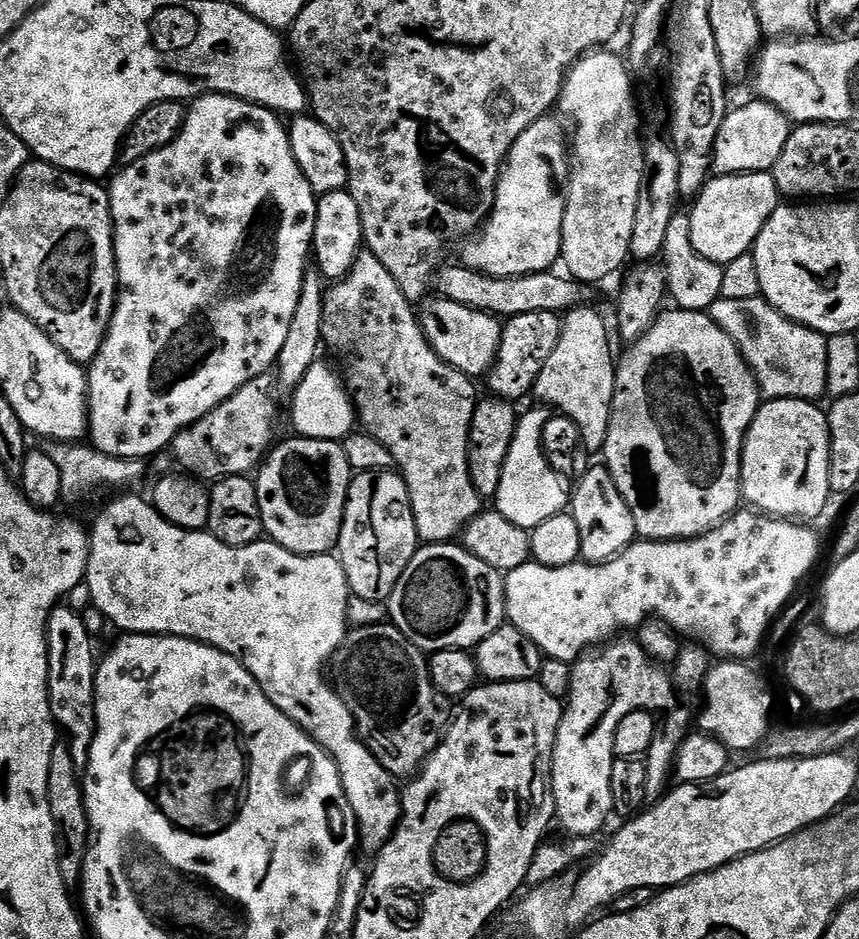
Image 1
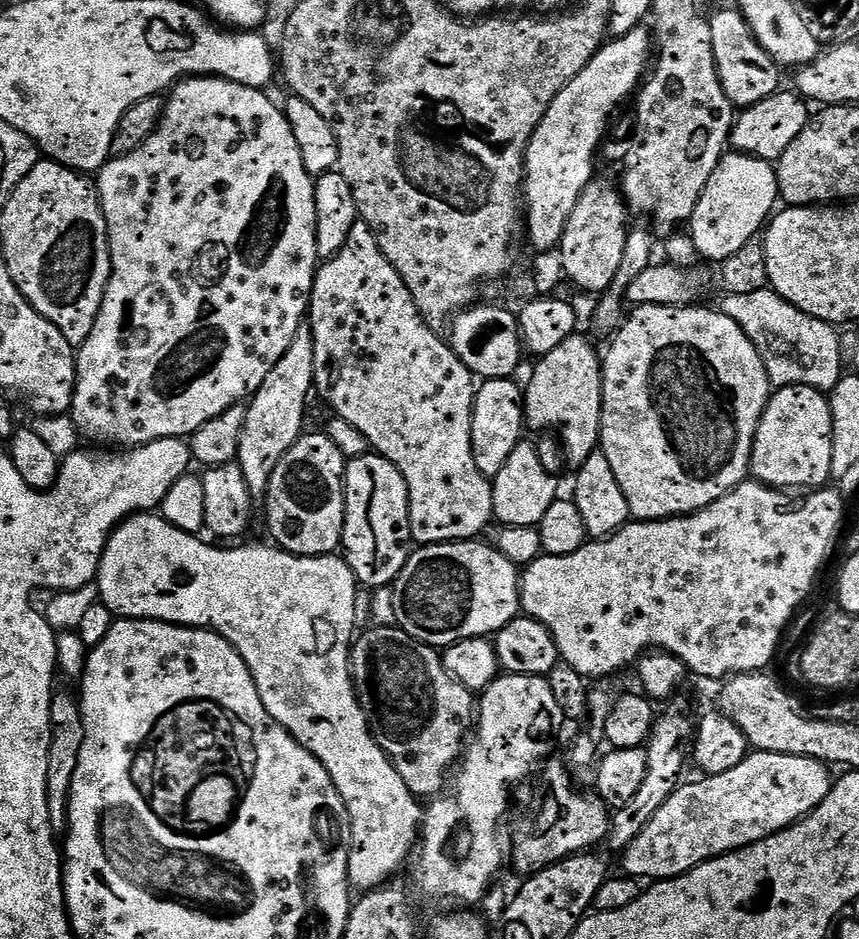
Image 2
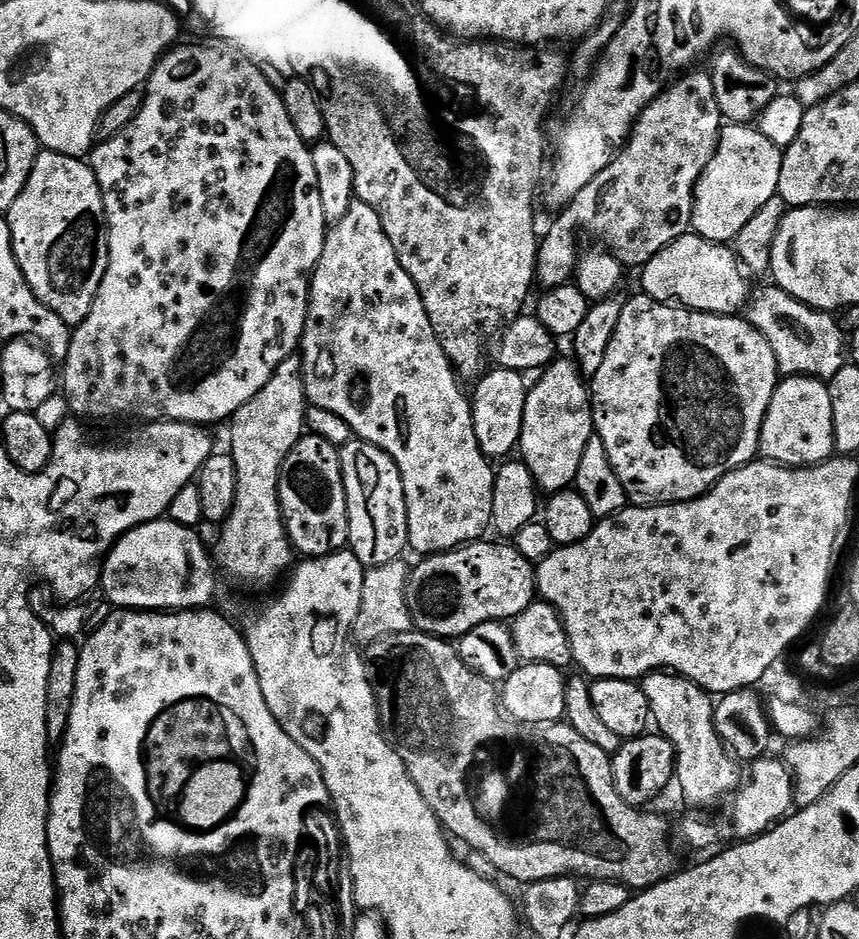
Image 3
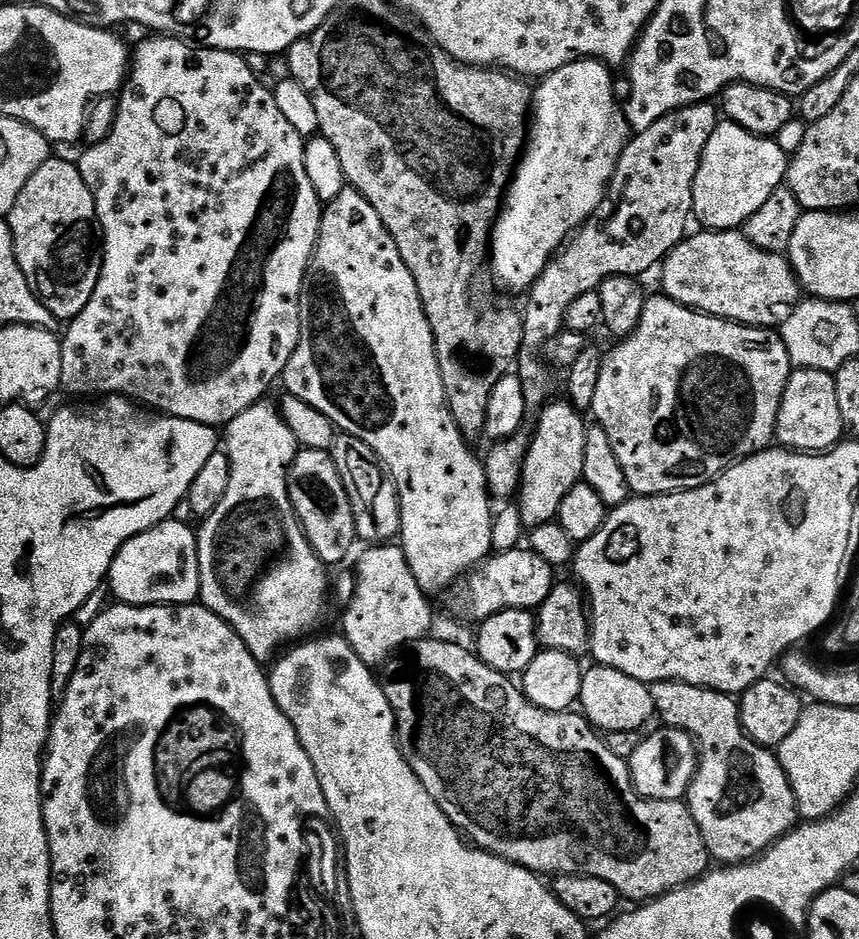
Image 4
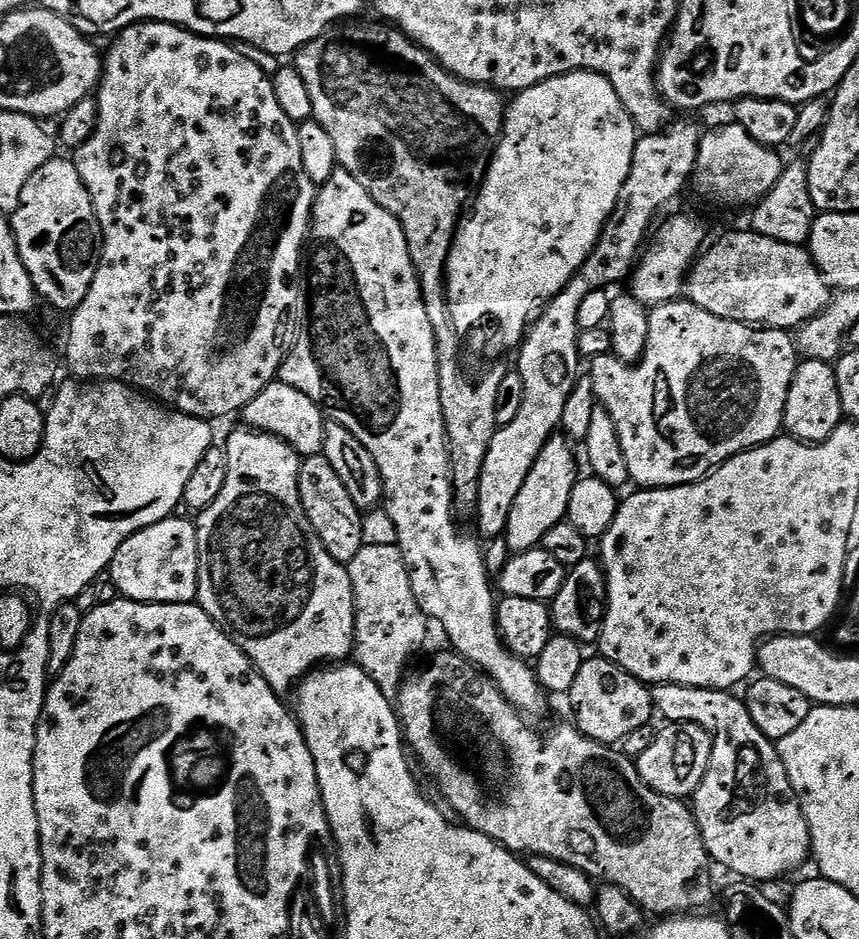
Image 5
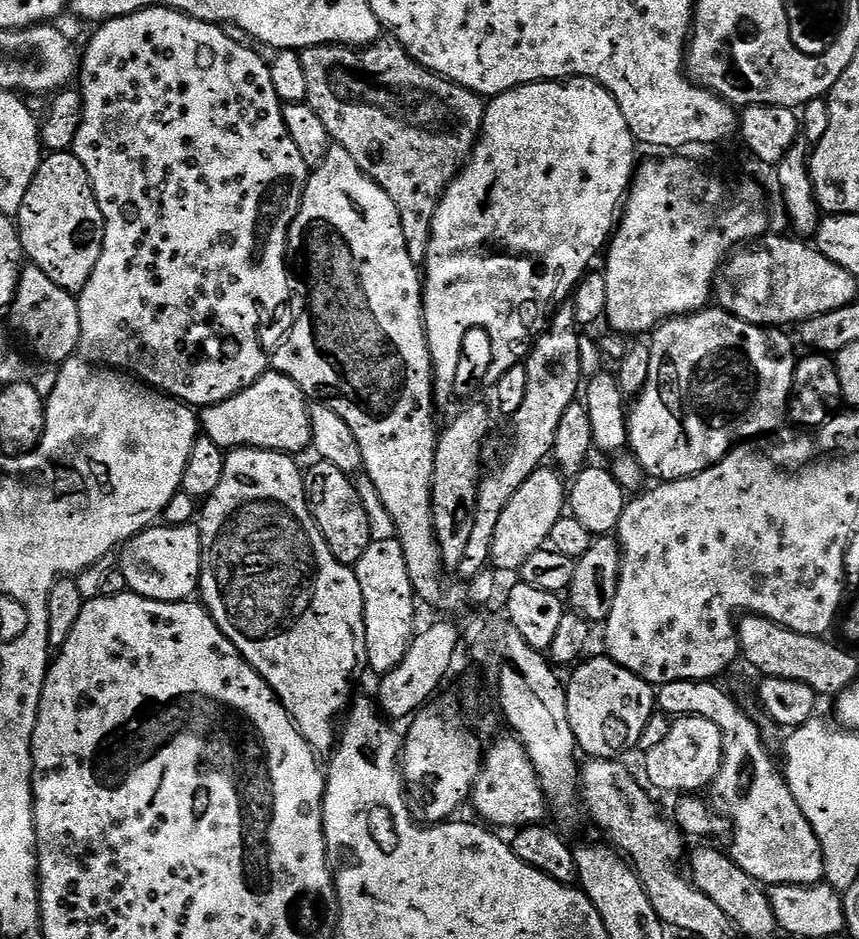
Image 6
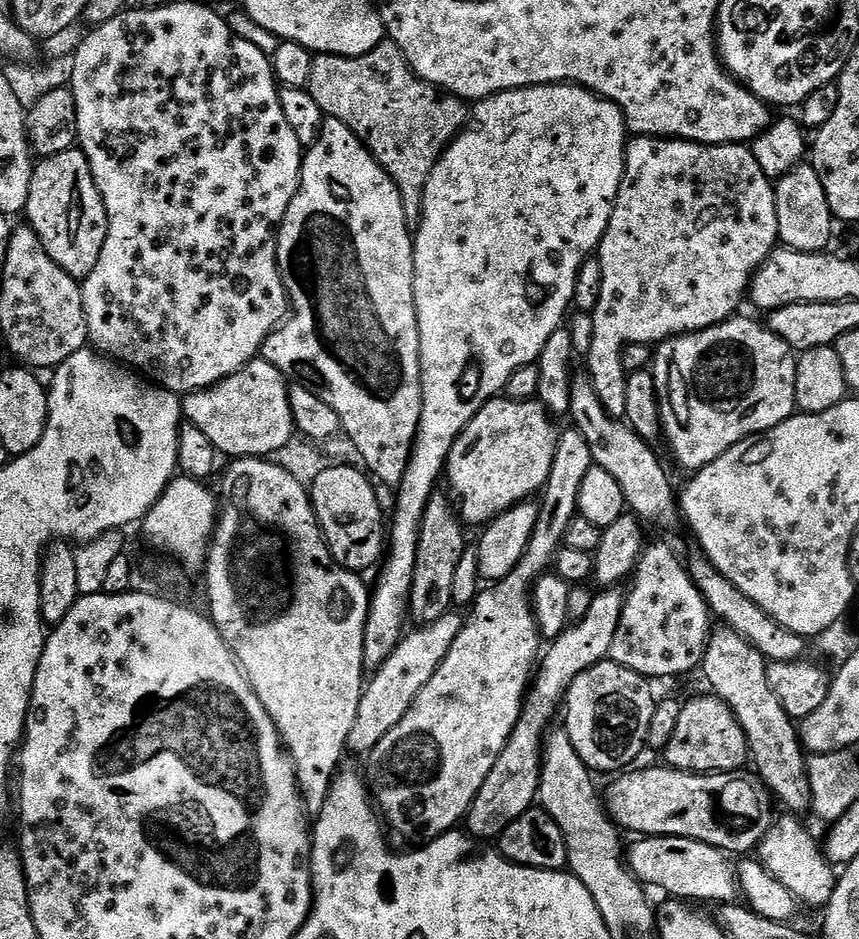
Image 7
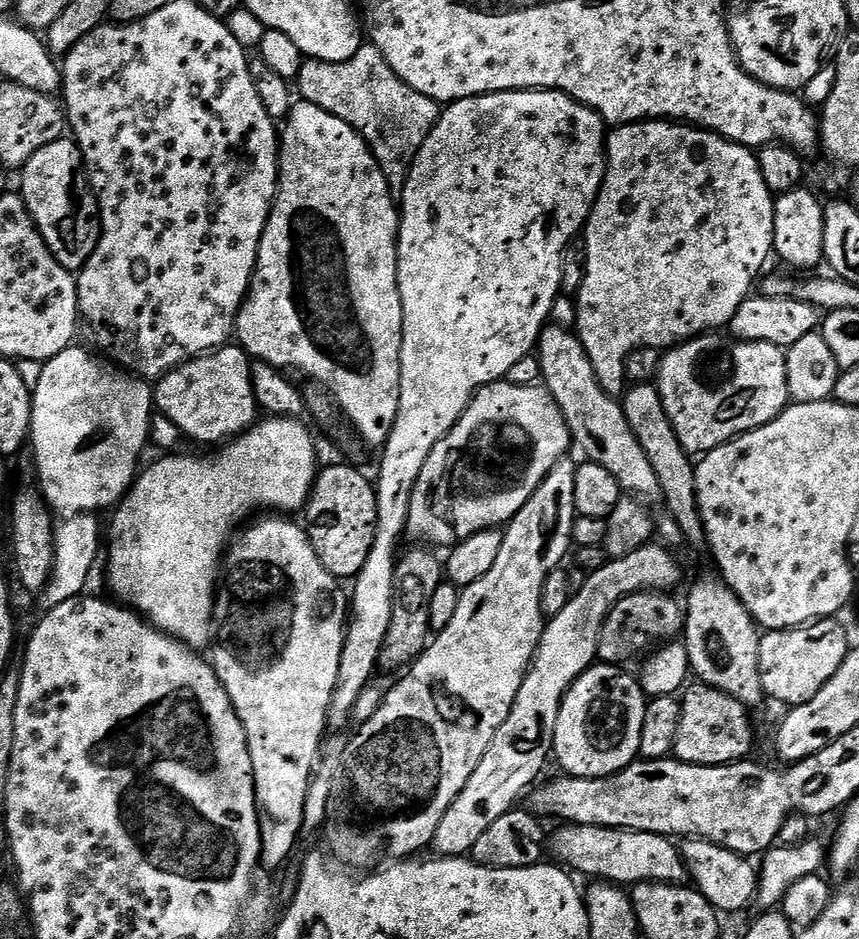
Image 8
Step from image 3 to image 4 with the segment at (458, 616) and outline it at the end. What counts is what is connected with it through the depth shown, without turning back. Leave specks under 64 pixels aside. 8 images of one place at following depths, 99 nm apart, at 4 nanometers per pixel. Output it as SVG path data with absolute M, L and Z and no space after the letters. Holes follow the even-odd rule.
M523 547L509 552L497 552L482 564L477 564L467 577L455 585L452 595L452 612L464 620L483 622L502 610L539 609L550 594L554 583L554 570L538 554Z

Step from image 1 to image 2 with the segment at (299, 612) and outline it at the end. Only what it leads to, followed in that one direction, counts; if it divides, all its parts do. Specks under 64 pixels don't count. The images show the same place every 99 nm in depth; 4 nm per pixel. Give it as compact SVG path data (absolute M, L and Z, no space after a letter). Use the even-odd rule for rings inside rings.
M160 514L129 516L123 524L112 531L112 536L108 539L108 545L104 547L104 553L100 559L98 587L102 604L105 604L110 611L116 612L112 614L120 618L157 620L167 624L180 624L183 628L209 628L211 632L216 632L222 638L226 638L226 642L230 642L238 650L238 654L252 672L254 682L258 686L258 694L262 698L262 706L266 706L270 718L274 718L280 723L302 747L310 750L310 754L314 754L318 758L318 762L322 762L322 766L326 766L326 770L342 798L343 811L348 812L348 824L352 827L352 837L350 837L352 853L348 867L349 885L353 889L364 888L360 890L375 890L387 885L395 877L392 875L407 862L408 855L410 855L410 860L414 849L417 847L418 837L422 832L422 804L417 797L413 796L411 790L406 786L406 782L402 782L398 770L392 764L392 759L386 755L384 749L380 748L376 739L373 738L372 729L368 727L368 719L362 710L360 699L356 697L356 686L352 682L351 661L354 633L357 631L356 591L358 591L358 585L356 575L350 570L347 560L336 554L331 556L295 556L293 552L285 552L279 546L267 548L264 544L248 544L245 548L236 548L240 546L215 548L214 545L199 540L200 538L199 535L175 528L170 521L165 520Z

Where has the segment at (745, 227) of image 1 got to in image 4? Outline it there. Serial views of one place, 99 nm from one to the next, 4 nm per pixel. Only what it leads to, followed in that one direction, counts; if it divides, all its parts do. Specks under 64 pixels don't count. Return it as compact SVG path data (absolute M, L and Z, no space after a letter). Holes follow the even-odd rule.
M731 122L717 123L714 134L710 134L710 142L706 142L702 150L702 162L694 178L692 210L695 219L700 219L704 223L701 225L708 230L725 232L728 229L739 229L756 211L762 209L770 194L785 183L789 159L790 156L781 150L775 139L755 136L750 134L750 130L742 130L742 126Z

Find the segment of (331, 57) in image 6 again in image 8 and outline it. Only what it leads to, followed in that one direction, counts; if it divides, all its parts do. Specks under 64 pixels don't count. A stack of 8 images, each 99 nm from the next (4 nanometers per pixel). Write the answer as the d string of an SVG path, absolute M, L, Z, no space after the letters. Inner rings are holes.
M371 42L365 43L364 47L358 50L358 54L354 54L354 58L346 62L305 59L298 77L298 92L303 99L309 100L314 106L322 106L322 110L350 122L350 126L357 128L364 135L364 140L377 160L388 170L400 168L403 164L405 166L412 164L436 123L440 121L442 113L440 101L431 100L426 94L418 94L418 90L411 88L392 69L382 50Z

